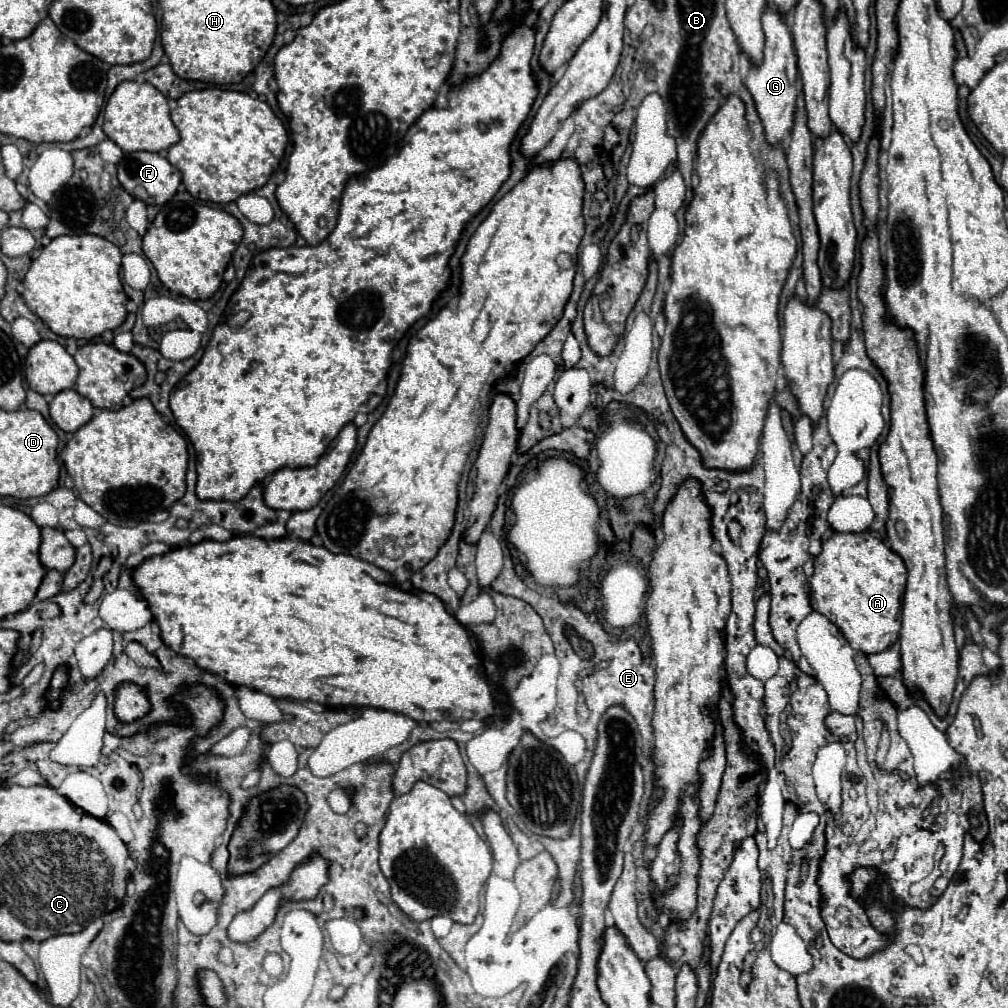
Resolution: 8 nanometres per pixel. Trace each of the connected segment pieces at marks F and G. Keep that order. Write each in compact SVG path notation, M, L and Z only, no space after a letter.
M134 151L118 165L118 181L134 198L144 202L152 198L156 205L164 205L178 191L182 177L160 153Z
M770 7L766 9L766 13L762 17L762 29L764 29L764 37L766 37L764 59L762 59L762 65L750 67L750 75L746 79L746 89L750 91L750 95L756 103L758 117L764 125L766 141L770 145L780 145L782 139L794 127L794 111L796 111L796 97L798 97L798 87L796 87L798 71L794 71L794 45L790 43L790 31L786 27L784 17L778 15L778 11L770 9Z

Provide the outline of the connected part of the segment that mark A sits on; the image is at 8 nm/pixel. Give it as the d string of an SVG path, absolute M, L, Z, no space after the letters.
M834 533L824 541L822 553L814 559L814 575L810 579L812 609L826 615L848 639L852 649L864 655L880 653L898 641L900 605L906 587L906 565L900 555L888 549L878 537L866 533Z

